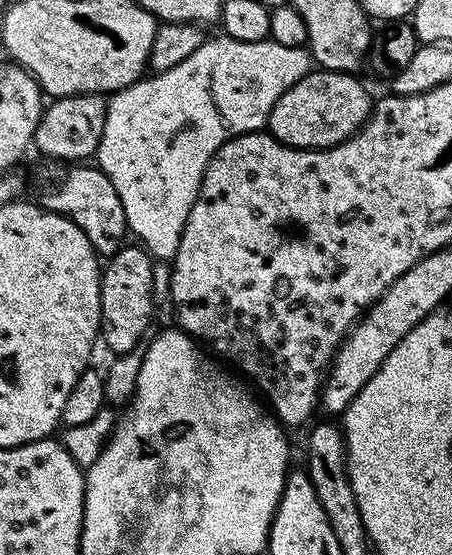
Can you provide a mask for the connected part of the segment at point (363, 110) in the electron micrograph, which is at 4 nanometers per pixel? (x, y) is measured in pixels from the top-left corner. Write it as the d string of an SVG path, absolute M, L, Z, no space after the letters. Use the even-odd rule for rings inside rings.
M318 68L317 73L306 72L299 83L292 87L275 103L269 116L267 132L279 143L290 145L293 149L330 149L333 145L343 143L353 134L358 133L369 118L371 97L365 90L363 82L353 73L336 73L334 69Z

